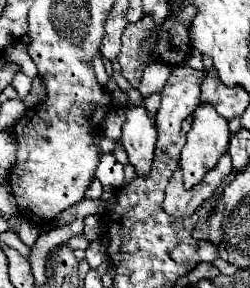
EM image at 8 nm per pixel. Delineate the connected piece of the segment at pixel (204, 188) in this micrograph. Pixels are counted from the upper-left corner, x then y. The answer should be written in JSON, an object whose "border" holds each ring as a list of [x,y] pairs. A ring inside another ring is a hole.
{"border":[[[225,154],[219,164],[207,172],[205,180],[193,188],[193,190],[185,190],[183,188],[183,176],[181,176],[181,168],[177,168],[167,184],[167,190],[165,190],[165,200],[163,200],[163,208],[167,210],[169,216],[173,216],[175,220],[181,220],[181,218],[187,218],[191,216],[197,206],[201,206],[207,198],[211,198],[211,194],[219,188],[221,180],[231,174],[233,166],[231,166],[231,158],[229,154]]]}

